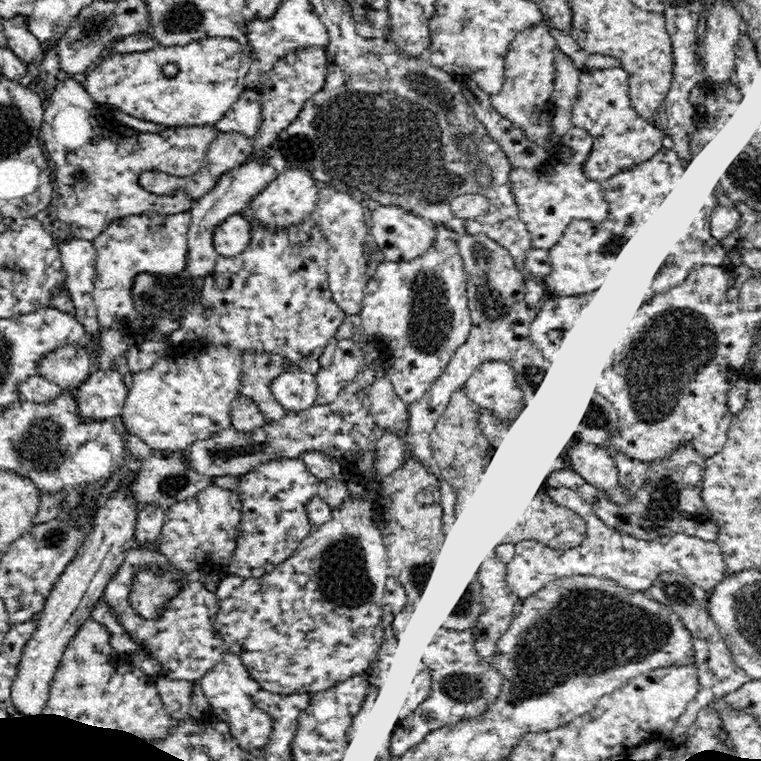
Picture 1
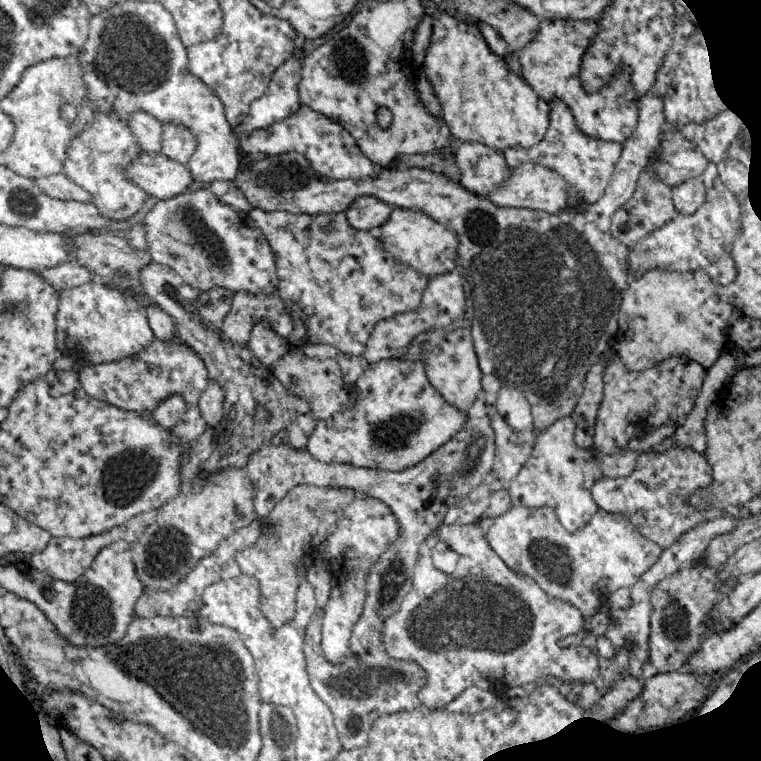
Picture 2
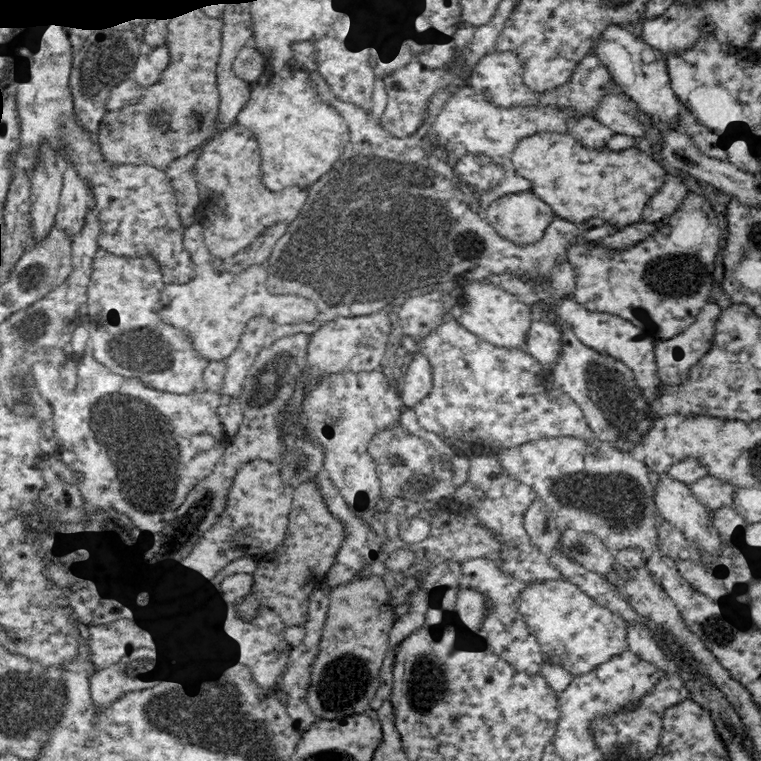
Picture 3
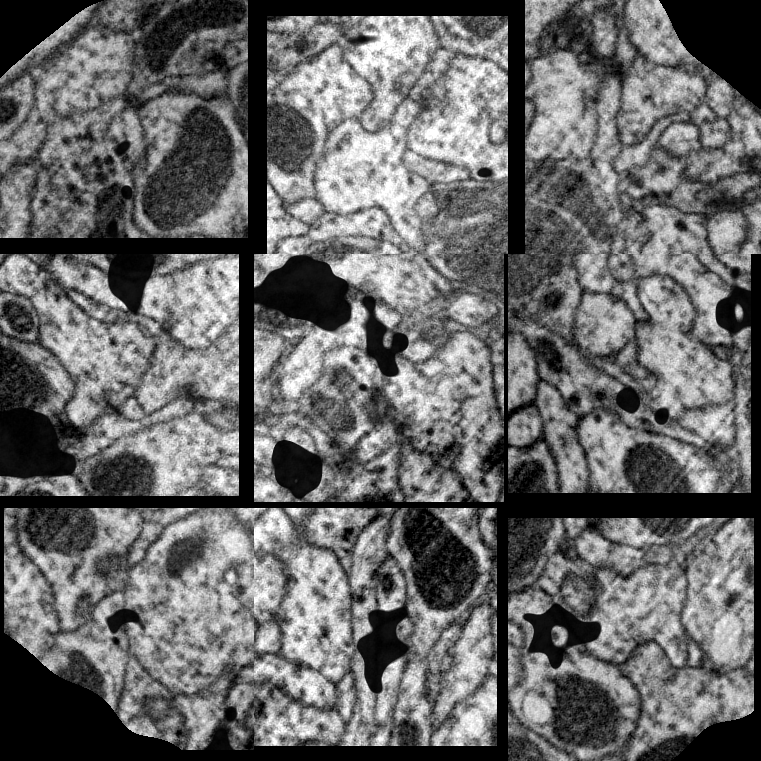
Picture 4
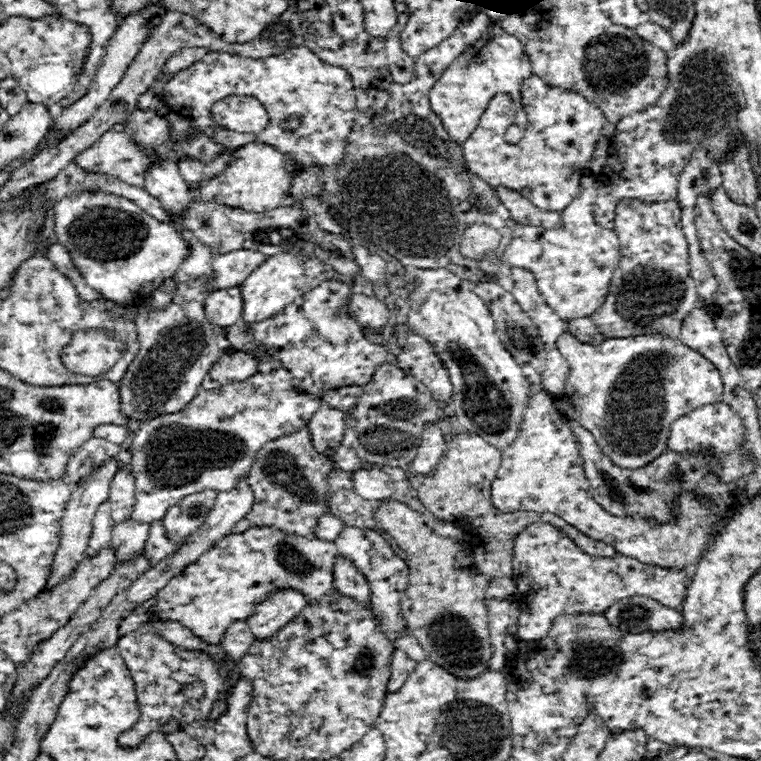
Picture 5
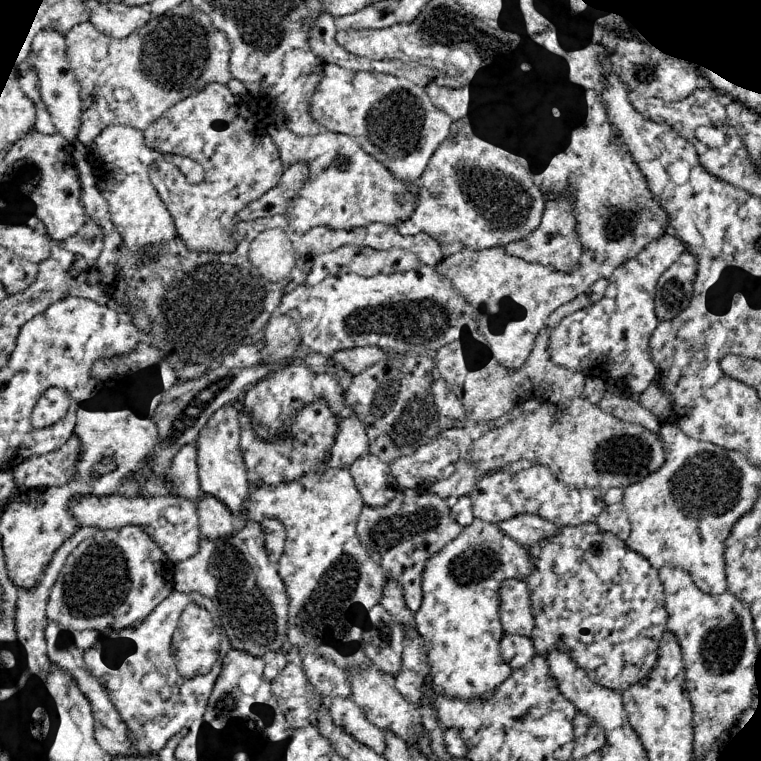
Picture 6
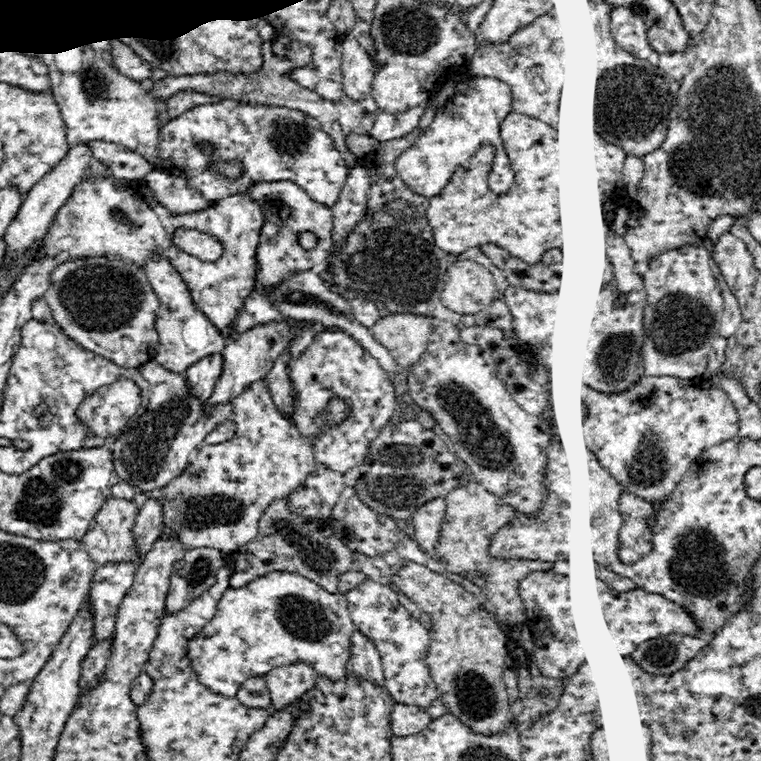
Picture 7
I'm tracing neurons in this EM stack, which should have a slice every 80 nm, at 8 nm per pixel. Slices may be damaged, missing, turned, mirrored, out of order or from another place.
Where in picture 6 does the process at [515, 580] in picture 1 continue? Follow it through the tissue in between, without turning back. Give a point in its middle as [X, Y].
[610, 340]

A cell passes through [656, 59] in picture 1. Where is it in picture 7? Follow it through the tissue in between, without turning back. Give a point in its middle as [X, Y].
[556, 79]

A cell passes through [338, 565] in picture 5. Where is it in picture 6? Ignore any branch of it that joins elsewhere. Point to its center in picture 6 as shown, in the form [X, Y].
[524, 527]

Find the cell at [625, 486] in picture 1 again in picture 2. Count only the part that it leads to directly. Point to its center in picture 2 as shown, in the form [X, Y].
[366, 684]

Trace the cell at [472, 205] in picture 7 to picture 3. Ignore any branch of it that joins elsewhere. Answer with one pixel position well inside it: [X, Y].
[234, 206]

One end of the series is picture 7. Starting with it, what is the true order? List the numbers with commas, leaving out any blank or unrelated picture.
7, 6, 5, 4, 3, 2, 1

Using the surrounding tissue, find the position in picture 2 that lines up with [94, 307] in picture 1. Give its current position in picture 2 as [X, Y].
[245, 135]

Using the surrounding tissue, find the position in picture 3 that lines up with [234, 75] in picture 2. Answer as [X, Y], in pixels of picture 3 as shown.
[722, 382]

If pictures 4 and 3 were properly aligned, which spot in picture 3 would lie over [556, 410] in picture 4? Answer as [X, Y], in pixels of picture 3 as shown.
[560, 312]

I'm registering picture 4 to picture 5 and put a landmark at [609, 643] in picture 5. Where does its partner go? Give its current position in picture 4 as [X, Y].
[16, 363]

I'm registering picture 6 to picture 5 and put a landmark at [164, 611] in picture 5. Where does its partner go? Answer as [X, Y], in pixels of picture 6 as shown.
[458, 700]

